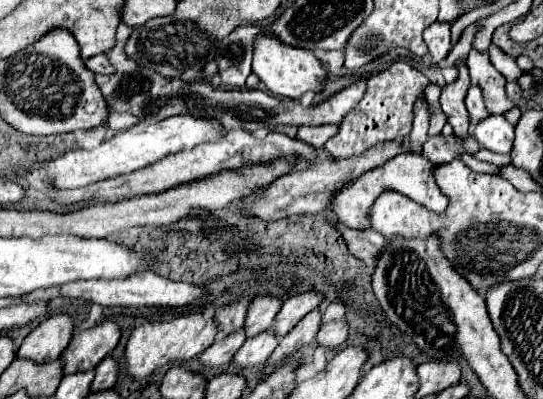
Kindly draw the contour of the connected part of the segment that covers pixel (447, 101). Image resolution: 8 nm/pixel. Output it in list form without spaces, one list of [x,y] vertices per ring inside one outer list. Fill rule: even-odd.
[[[462,61],[458,65],[458,77],[456,81],[448,83],[444,89],[442,89],[442,97],[440,97],[440,109],[442,113],[448,117],[454,133],[458,137],[470,137],[470,115],[466,111],[466,105],[464,105],[464,97],[466,97],[466,91],[470,87],[470,79],[468,79],[468,67],[466,67],[466,61]]]

